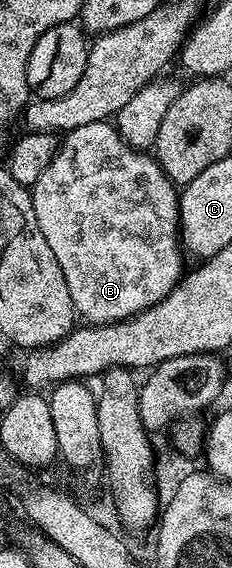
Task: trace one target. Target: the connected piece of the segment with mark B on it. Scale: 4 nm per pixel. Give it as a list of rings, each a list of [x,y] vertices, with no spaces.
[[[101,120],[100,122],[88,122],[88,126],[80,126],[65,133],[61,137],[58,153],[52,158],[52,162],[36,178],[32,186],[30,197],[36,210],[36,222],[48,238],[48,246],[52,246],[52,254],[56,254],[56,262],[60,262],[60,270],[64,270],[64,282],[68,282],[68,294],[72,294],[74,311],[79,317],[82,316],[87,325],[116,324],[120,320],[127,320],[138,312],[143,312],[146,308],[151,308],[156,302],[160,302],[173,289],[178,287],[179,280],[184,275],[182,268],[182,256],[184,249],[180,243],[180,229],[178,226],[178,197],[179,189],[164,174],[164,170],[158,165],[158,161],[153,155],[145,151],[138,151],[131,148],[123,140],[118,129],[113,123]]]

